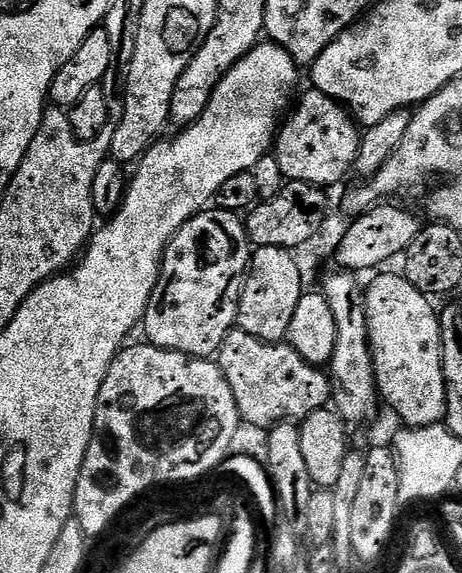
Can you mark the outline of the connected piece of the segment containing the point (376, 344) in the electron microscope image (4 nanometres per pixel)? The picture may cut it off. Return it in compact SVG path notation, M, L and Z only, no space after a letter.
M378 274L373 284L365 287L365 308L369 348L373 354L373 368L380 398L402 419L406 428L435 427L445 418L445 378L441 360L441 321L434 300L420 292L404 274Z

